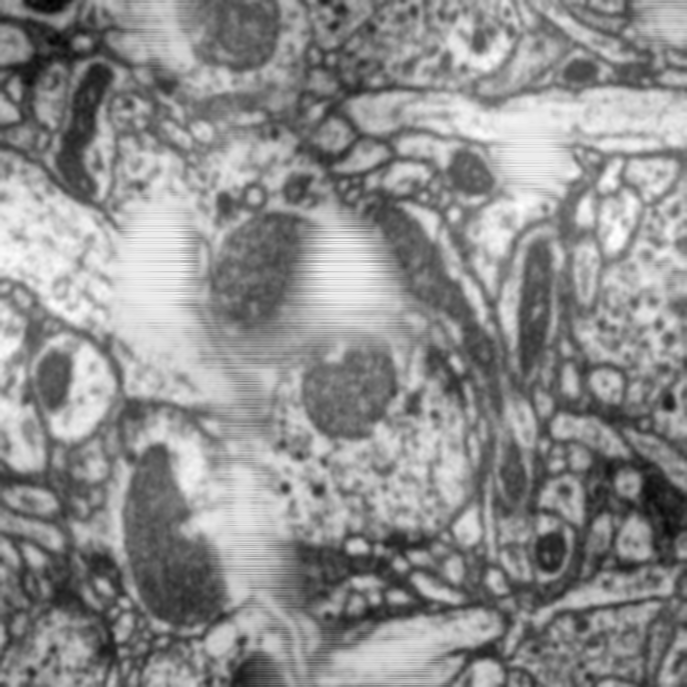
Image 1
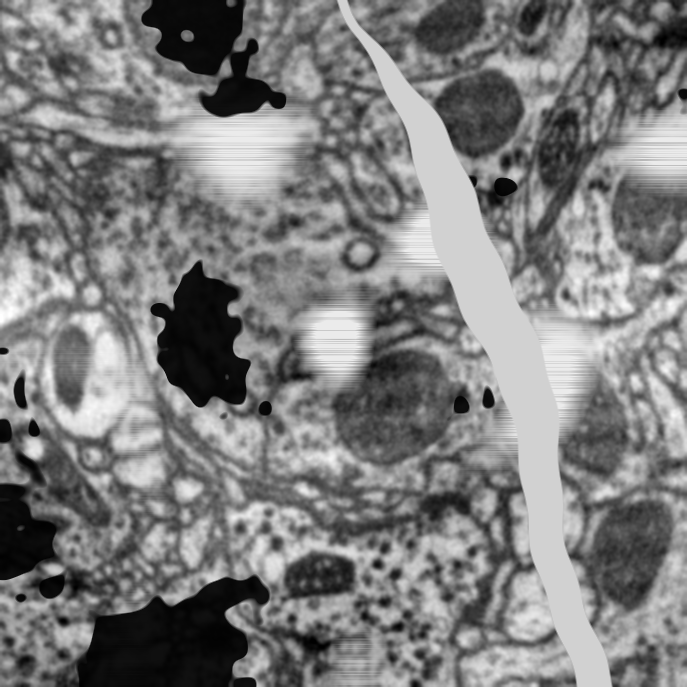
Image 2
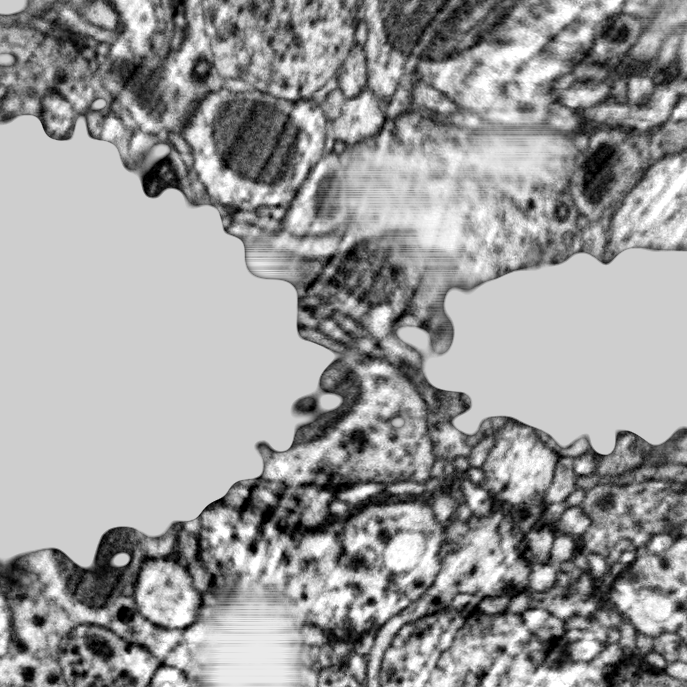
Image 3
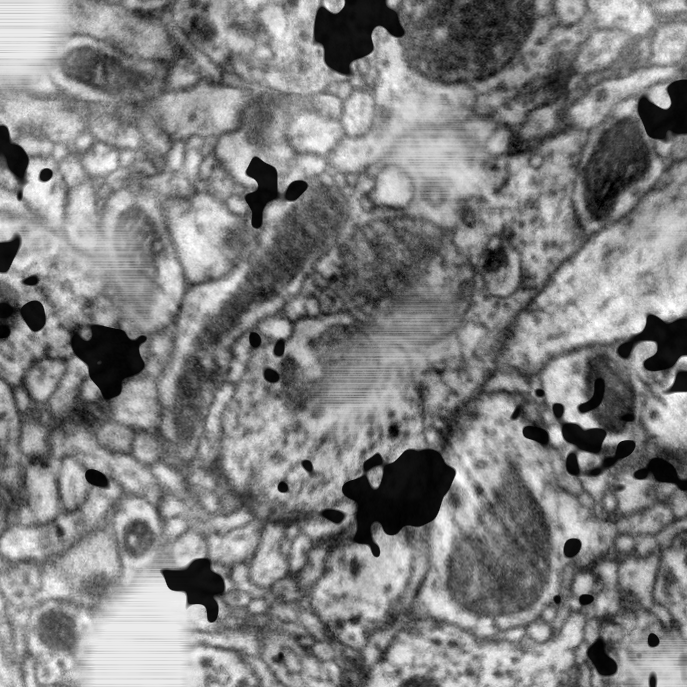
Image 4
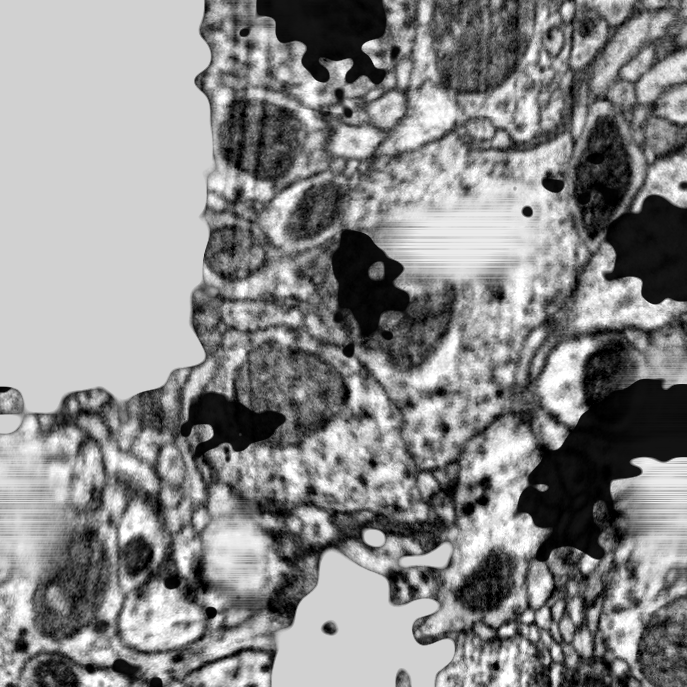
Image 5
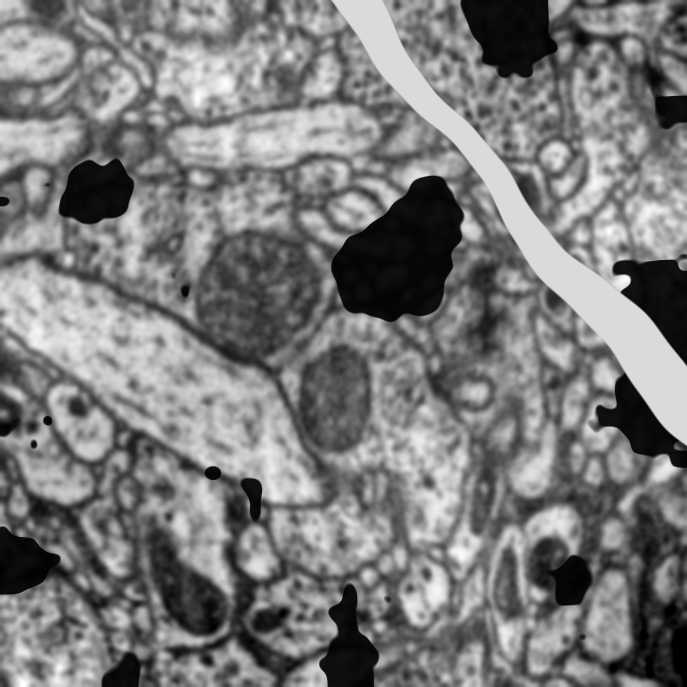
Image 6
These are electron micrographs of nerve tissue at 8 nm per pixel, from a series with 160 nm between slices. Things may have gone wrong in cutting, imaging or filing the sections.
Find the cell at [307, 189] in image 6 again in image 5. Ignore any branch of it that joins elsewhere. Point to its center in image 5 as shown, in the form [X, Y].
[385, 113]

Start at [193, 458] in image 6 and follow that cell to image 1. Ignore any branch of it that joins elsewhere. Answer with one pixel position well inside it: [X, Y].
[6, 212]

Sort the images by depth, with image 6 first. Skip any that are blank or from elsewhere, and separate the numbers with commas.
6, 1, 4, 5, 3, 2

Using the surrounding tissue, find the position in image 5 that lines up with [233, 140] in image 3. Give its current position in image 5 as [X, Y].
[229, 130]

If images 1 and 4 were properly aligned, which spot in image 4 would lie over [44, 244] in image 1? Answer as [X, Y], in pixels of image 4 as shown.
[645, 273]

